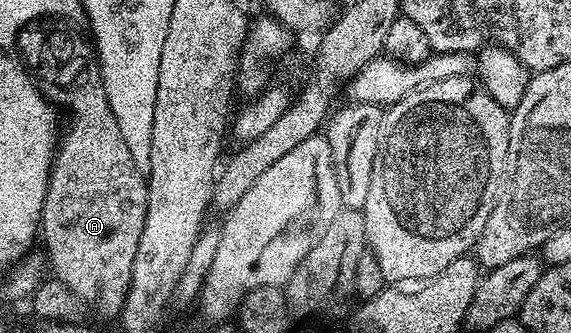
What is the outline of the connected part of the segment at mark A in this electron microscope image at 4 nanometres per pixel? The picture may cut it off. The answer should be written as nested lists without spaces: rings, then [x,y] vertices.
[[[61,18],[36,20],[19,32],[16,45],[42,95],[59,109],[67,108],[70,111],[70,121],[67,124],[65,121],[61,129],[50,167],[40,221],[40,244],[46,247],[44,260],[49,271],[50,268],[54,271],[51,272],[53,279],[64,282],[64,286],[76,294],[87,313],[117,317],[130,289],[136,246],[140,246],[140,234],[144,234],[144,218],[148,214],[147,177],[136,166],[136,162],[132,162],[132,153],[120,135],[120,126],[112,114],[112,106],[108,106],[108,94],[104,94],[96,49],[85,35],[82,37],[74,28],[77,27],[73,23]]]

